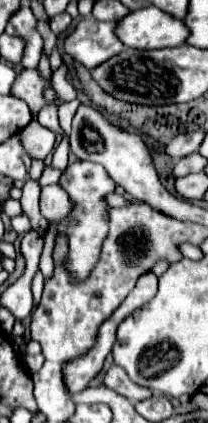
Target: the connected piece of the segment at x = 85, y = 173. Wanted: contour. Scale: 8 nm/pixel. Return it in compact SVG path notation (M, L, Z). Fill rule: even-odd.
M75 161L69 165L61 179L59 185L69 193L69 197L77 203L71 215L63 221L59 221L59 231L67 231L69 235L69 257L67 257L67 269L73 271L77 281L83 281L85 275L93 269L93 263L97 263L97 251L101 249L101 243L107 233L107 223L105 223L105 203L103 197L115 189L115 183L111 177L107 177L107 171L99 167L97 163L91 161ZM81 207L81 209L79 209Z

